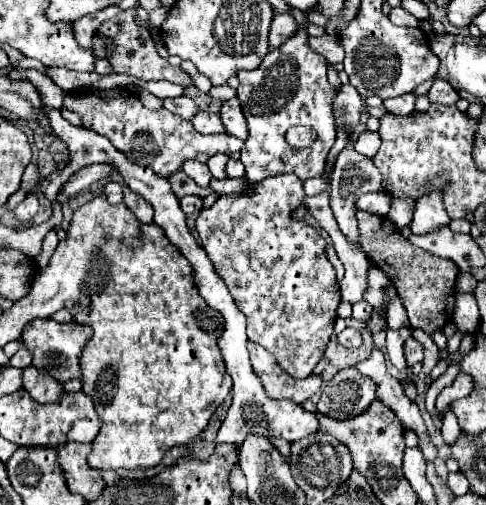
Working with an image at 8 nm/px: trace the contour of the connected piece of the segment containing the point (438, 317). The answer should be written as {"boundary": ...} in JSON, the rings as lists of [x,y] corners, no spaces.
{"boundary":[[[358,211],[356,217],[360,231],[360,247],[366,257],[374,263],[374,267],[382,269],[396,287],[398,297],[408,313],[410,325],[422,329],[426,335],[442,331],[454,313],[454,285],[460,273],[456,263],[452,263],[450,259],[440,259],[428,251],[416,249],[408,239],[400,235],[394,223],[384,221],[380,215]]]}

